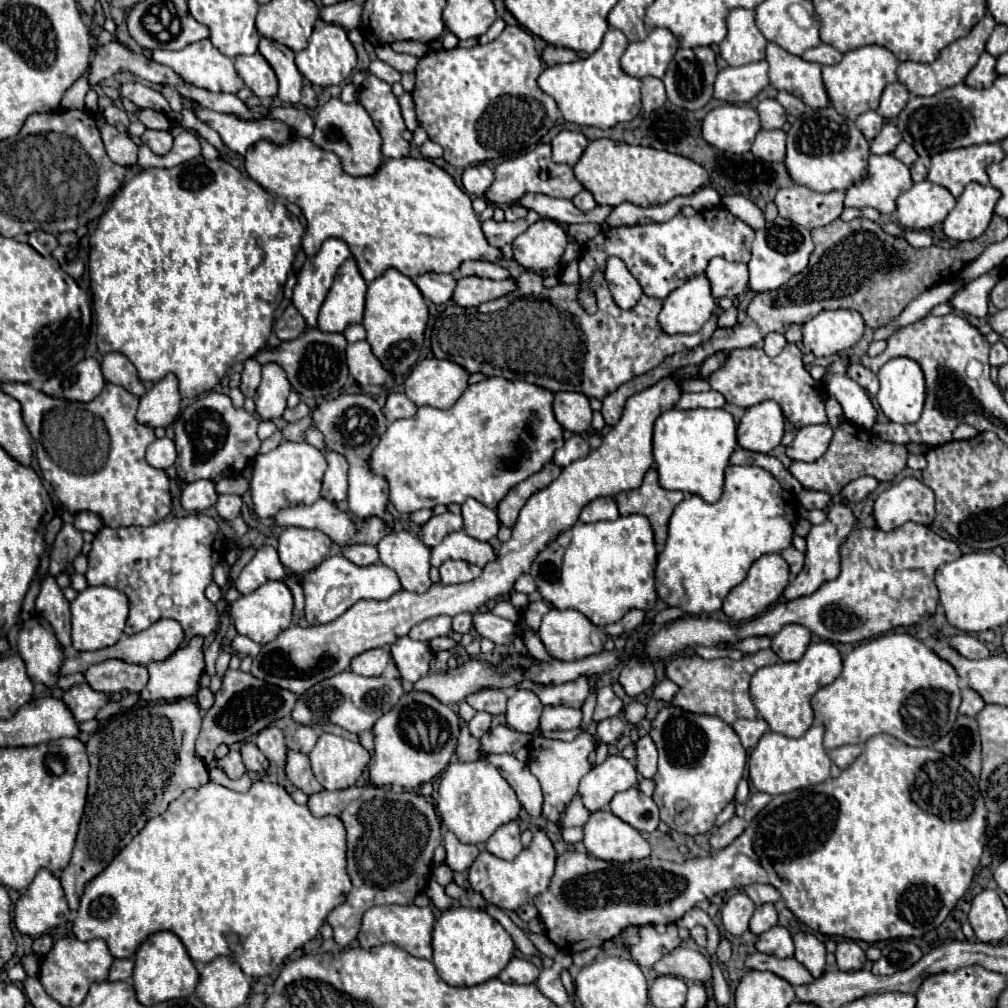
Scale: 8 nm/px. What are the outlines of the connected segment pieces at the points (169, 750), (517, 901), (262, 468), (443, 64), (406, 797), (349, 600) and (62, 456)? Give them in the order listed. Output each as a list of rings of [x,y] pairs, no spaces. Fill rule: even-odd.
[[[179,698],[175,702],[165,704],[147,704],[147,706],[135,706],[131,710],[119,712],[115,718],[111,718],[107,724],[99,728],[99,732],[89,736],[87,742],[87,756],[91,762],[89,772],[89,794],[85,804],[85,814],[81,818],[81,828],[77,834],[77,844],[71,856],[69,866],[61,874],[61,886],[65,890],[65,898],[69,902],[69,908],[75,912],[79,908],[79,898],[83,894],[85,884],[95,878],[131,840],[133,836],[145,826],[147,820],[163,814],[167,806],[179,798],[189,788],[201,788],[209,782],[209,770],[203,764],[203,760],[195,754],[195,738],[201,728],[201,714],[193,700]],[[129,718],[137,726],[135,734],[129,732]],[[117,728],[123,738],[117,740]]]
[[[537,830],[533,834],[531,846],[523,848],[523,852],[511,862],[505,862],[489,852],[481,852],[479,858],[473,862],[473,866],[469,868],[467,880],[469,880],[469,886],[475,892],[479,892],[489,904],[495,904],[501,910],[519,910],[521,906],[533,902],[535,896],[543,894],[543,890],[547,890],[553,878],[555,860],[557,860],[557,852],[551,840],[543,830]]]
[[[283,442],[267,454],[257,454],[253,460],[253,480],[251,480],[251,498],[255,512],[261,518],[275,516],[277,510],[313,504],[321,496],[321,480],[327,470],[327,462],[321,450],[307,442]]]
[[[507,26],[501,36],[489,44],[477,44],[473,48],[433,50],[425,54],[415,68],[417,80],[411,96],[415,102],[417,120],[429,138],[445,150],[443,158],[451,166],[467,168],[491,158],[517,158],[519,154],[537,146],[559,118],[555,100],[537,86],[537,76],[541,70],[541,56],[535,50],[533,36],[519,26]]]
[[[367,784],[363,788],[353,786],[347,790],[317,792],[317,794],[309,796],[307,806],[313,816],[333,814],[333,816],[341,818],[347,828],[347,872],[349,872],[353,888],[351,888],[349,896],[345,898],[345,902],[339,904],[335,910],[331,910],[331,914],[327,916],[327,924],[333,928],[333,938],[339,944],[339,948],[343,950],[357,938],[361,918],[369,908],[381,906],[381,904],[409,906],[409,904],[413,904],[415,896],[425,890],[429,874],[431,874],[433,852],[443,840],[441,822],[439,822],[439,816],[435,814],[433,804],[427,802],[423,796],[417,796],[415,792],[395,794],[387,788],[379,788],[379,786],[371,786],[371,784]]]
[[[329,556],[325,558],[319,568],[303,574],[301,588],[305,594],[305,618],[309,624],[327,624],[339,618],[345,610],[349,610],[359,600],[387,600],[393,594],[397,594],[401,588],[401,582],[397,574],[383,566],[383,564],[371,564],[371,566],[355,566],[345,556]]]
[[[3,384],[3,392],[13,396],[21,404],[23,422],[27,424],[33,442],[37,462],[41,466],[43,478],[51,484],[57,500],[71,512],[79,514],[83,510],[97,514],[105,526],[151,526],[165,520],[171,512],[171,492],[169,480],[163,470],[147,464],[145,448],[155,440],[153,428],[143,426],[135,420],[139,398],[115,384],[105,384],[103,392],[89,404],[57,400],[29,384]]]

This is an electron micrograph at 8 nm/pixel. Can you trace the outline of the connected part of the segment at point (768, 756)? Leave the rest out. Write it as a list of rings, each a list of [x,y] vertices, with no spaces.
[[[819,722],[813,724],[801,738],[787,738],[777,732],[765,732],[749,754],[749,776],[753,786],[769,796],[779,796],[825,782],[829,778],[831,760],[823,746],[823,732],[825,728]]]

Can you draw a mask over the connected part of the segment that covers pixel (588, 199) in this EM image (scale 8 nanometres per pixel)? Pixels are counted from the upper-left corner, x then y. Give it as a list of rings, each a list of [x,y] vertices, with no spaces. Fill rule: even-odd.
[[[581,190],[575,198],[573,198],[573,204],[579,208],[579,210],[583,210],[583,212],[587,212],[587,210],[593,210],[595,206],[597,206],[597,202],[595,202],[595,198],[587,192],[587,190]]]

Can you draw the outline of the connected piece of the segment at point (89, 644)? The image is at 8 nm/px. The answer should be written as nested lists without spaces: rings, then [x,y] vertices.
[[[89,586],[71,602],[71,644],[77,652],[99,650],[113,646],[125,628],[129,614],[129,598],[117,588],[111,586]]]

